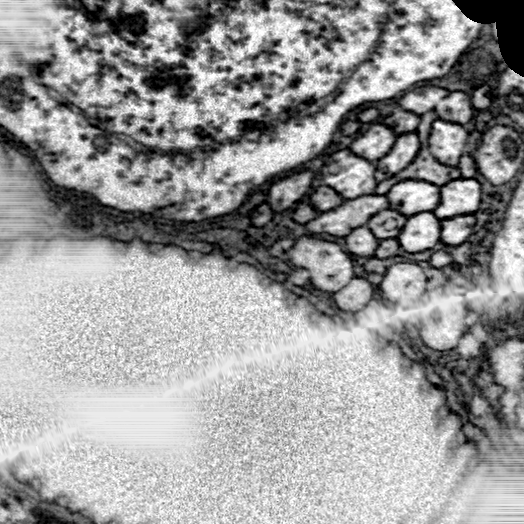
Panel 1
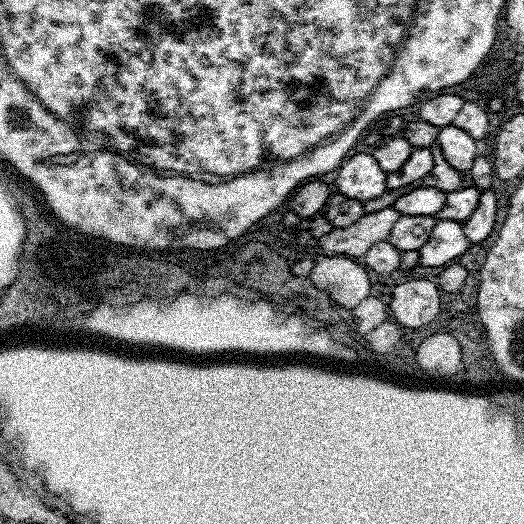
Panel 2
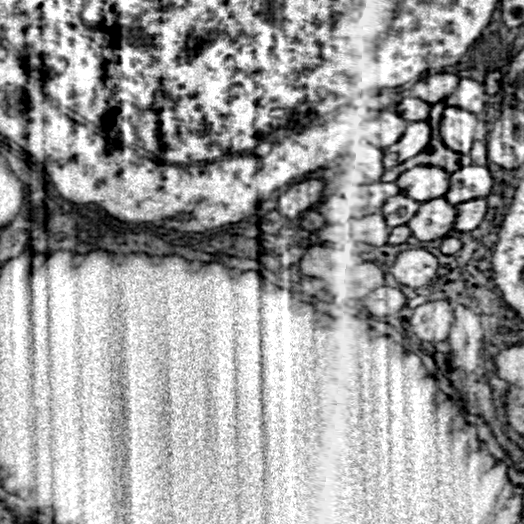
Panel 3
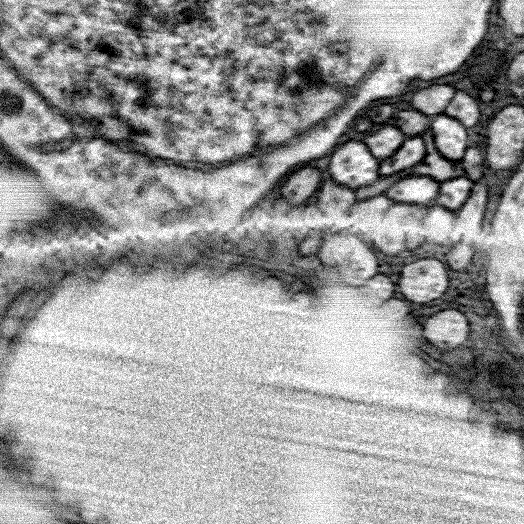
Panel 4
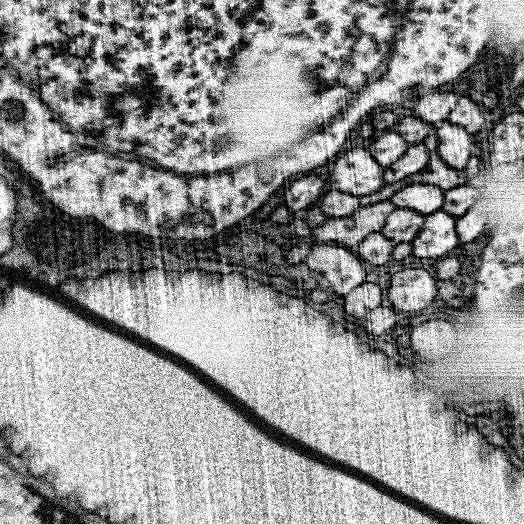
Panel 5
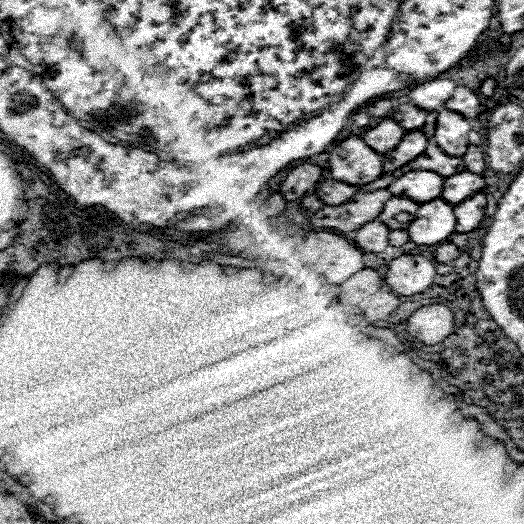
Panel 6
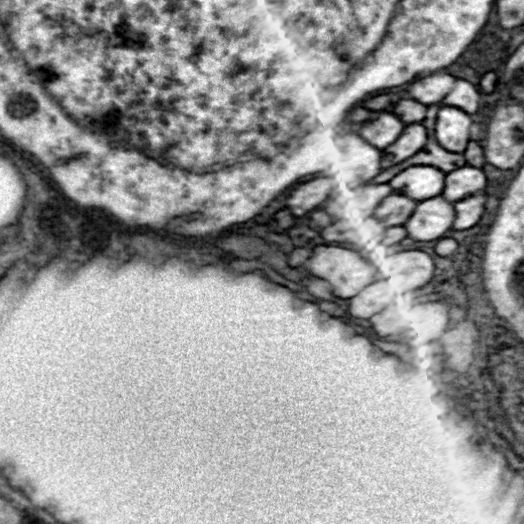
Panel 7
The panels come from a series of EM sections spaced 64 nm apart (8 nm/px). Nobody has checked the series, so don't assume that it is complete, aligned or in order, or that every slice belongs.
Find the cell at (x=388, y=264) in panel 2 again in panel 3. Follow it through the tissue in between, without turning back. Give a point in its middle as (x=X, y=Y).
(x=371, y=230)

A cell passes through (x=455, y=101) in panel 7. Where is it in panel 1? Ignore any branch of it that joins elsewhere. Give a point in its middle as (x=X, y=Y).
(x=456, y=108)

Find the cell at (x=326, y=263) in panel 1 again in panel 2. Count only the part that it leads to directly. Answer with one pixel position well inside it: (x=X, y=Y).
(x=346, y=282)

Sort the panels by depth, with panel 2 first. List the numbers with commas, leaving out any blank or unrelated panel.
2, 4, 5, 6, 7, 3, 1

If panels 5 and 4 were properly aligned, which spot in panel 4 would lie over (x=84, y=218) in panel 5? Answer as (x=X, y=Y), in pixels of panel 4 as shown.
(x=83, y=205)

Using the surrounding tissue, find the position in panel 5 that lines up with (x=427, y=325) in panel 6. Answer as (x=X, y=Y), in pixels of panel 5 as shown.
(x=427, y=340)

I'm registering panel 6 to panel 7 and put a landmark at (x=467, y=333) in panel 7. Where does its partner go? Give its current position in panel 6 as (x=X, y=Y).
(x=466, y=338)

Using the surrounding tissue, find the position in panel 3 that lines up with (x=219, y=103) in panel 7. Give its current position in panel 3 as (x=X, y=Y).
(x=214, y=103)

